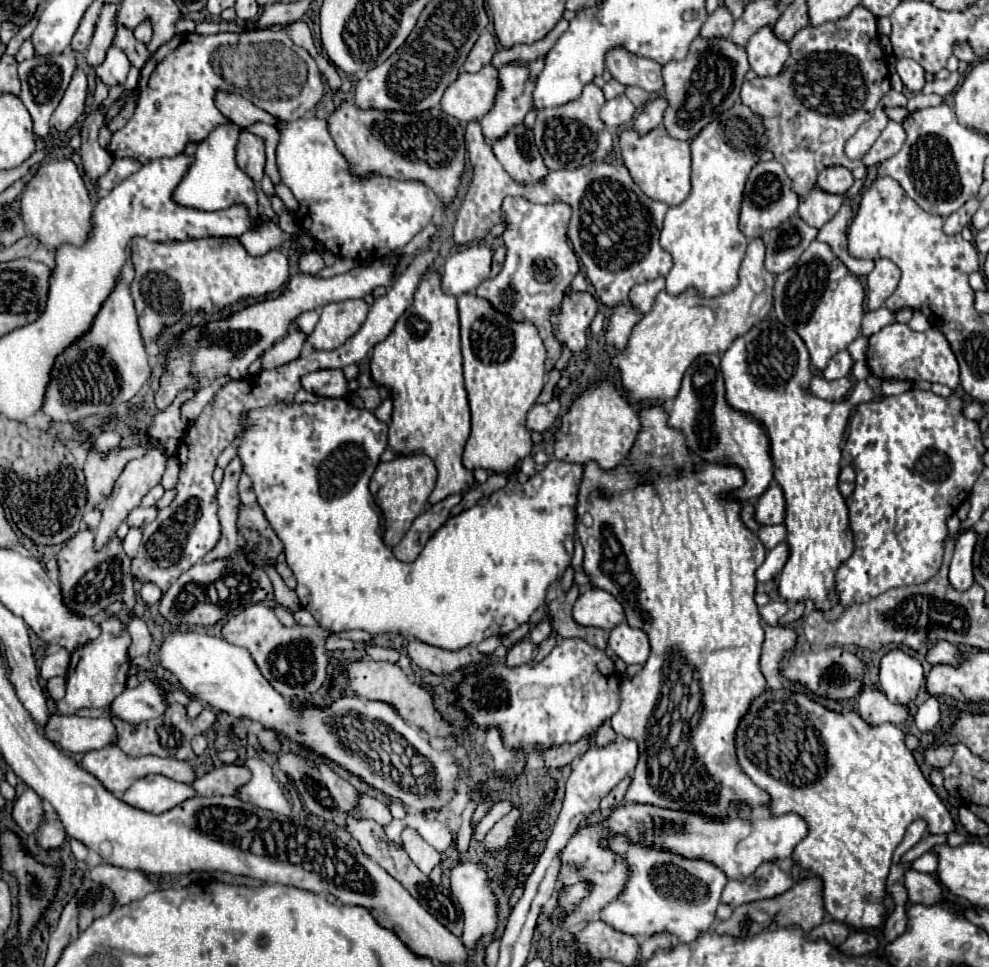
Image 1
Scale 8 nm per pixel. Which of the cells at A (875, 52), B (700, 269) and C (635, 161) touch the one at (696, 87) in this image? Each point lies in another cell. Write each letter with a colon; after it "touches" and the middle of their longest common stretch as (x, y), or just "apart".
A: touches (740, 91)
B: touches (712, 121)
C: touches (673, 137)

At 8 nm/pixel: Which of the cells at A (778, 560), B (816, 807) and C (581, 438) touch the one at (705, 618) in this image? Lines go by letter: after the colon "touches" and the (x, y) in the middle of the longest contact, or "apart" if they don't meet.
A: touches (759, 566)
B: touches (736, 753)
C: touches (629, 452)

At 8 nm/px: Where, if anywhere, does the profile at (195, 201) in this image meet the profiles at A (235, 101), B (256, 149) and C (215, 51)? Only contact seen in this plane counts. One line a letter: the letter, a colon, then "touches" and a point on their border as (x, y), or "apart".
A: touches (234, 123)
B: touches (237, 162)
C: touches (210, 132)

